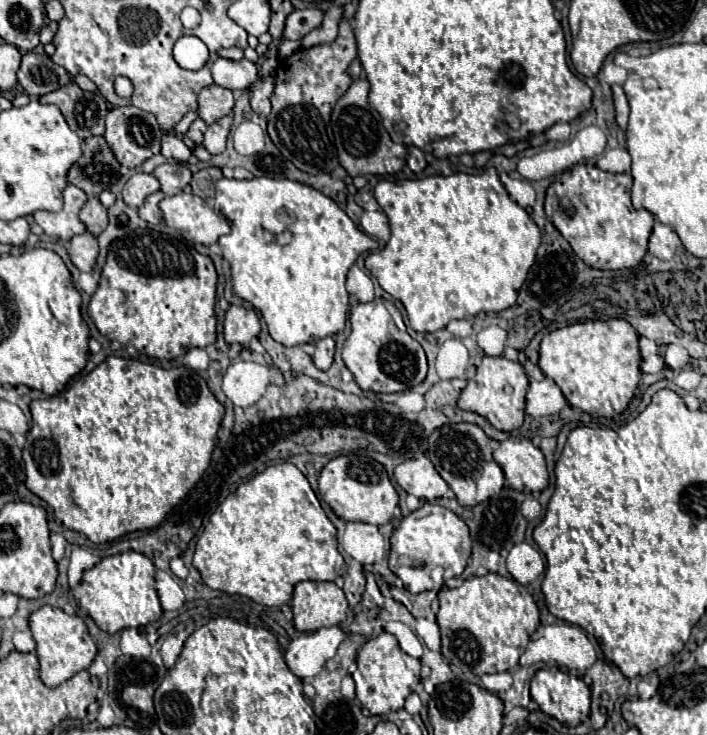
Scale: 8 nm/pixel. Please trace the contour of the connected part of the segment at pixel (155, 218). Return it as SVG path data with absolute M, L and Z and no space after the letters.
M161 190L153 192L151 196L147 196L145 202L143 202L143 206L139 208L139 218L145 220L145 222L149 222L149 224L159 224L163 220L163 212L159 210L159 202L163 200L163 196L165 194Z

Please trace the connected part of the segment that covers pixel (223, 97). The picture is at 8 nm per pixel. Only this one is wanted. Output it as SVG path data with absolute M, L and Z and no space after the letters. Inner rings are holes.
M211 84L199 92L197 102L199 102L199 108L197 108L199 118L207 126L211 126L213 122L217 122L219 118L223 118L233 110L233 90Z

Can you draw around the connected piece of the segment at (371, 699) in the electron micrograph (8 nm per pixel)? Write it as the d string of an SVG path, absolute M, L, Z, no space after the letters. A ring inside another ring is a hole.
M389 632L379 634L373 640L367 640L363 648L359 650L357 658L357 670L353 672L357 698L359 702L371 712L371 714L387 714L393 710L403 708L405 698L417 690L421 682L421 662L417 658L411 658L405 654L397 642L397 638Z

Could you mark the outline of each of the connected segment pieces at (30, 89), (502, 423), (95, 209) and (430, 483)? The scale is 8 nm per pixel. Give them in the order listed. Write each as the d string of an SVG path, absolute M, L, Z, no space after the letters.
M27 52L21 60L17 78L19 78L21 88L29 96L49 94L71 82L69 72L63 66L57 66L43 52Z
M483 356L481 364L477 366L475 376L461 390L457 398L457 406L461 410L477 412L501 432L511 432L523 426L527 384L529 384L529 378L525 374L525 368L519 362L511 362L503 356Z
M89 198L85 202L85 206L81 208L81 222L87 226L89 232L93 232L95 236L99 232L103 232L103 228L107 226L107 208L99 202L99 198Z
M424 454L399 464L395 468L395 480L407 494L413 494L419 500L427 502L441 498L449 490L447 482L439 476L431 460Z

